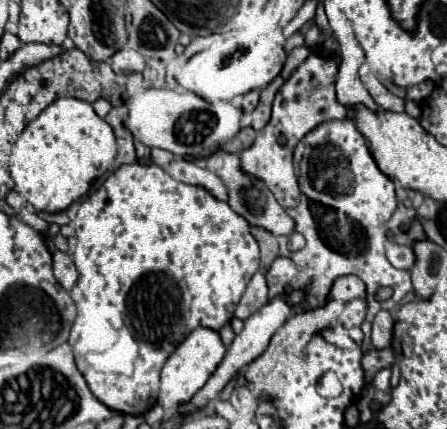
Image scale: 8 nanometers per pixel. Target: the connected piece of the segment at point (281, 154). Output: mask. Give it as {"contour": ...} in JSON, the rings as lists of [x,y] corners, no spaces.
{"contour":[[[310,54],[310,58],[284,82],[284,86],[276,94],[270,122],[258,132],[254,144],[240,154],[240,168],[244,170],[244,174],[260,178],[272,190],[278,203],[286,209],[296,207],[301,195],[292,162],[296,144],[316,126],[330,120],[344,120],[348,116],[348,108],[342,106],[336,98],[336,72],[336,56],[322,58],[318,54]]]}

